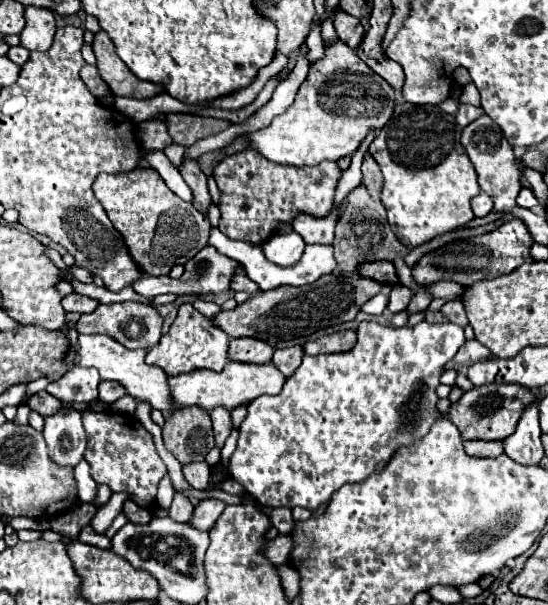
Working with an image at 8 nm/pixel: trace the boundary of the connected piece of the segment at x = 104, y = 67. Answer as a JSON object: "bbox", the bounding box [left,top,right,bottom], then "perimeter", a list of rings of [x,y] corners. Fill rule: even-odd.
{"bbox":[93,31,163,97],"perimeter":[[[99,31],[95,35],[93,51],[97,57],[99,75],[115,95],[129,95],[129,97],[147,95],[147,97],[153,97],[159,91],[163,91],[161,85],[155,85],[151,81],[143,81],[143,79],[135,77],[131,73],[131,69],[127,69],[125,61],[115,53],[113,41],[111,41],[111,37],[107,37],[105,31]]]}

